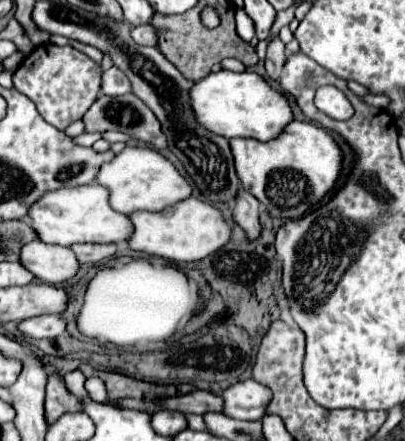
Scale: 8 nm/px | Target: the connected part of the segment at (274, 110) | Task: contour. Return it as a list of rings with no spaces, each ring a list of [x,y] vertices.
[[[220,69],[218,73],[210,73],[202,81],[194,83],[190,97],[198,121],[206,125],[206,129],[226,139],[252,137],[258,141],[272,141],[284,133],[288,123],[294,121],[294,111],[288,95],[272,89],[264,77],[250,71],[234,73]]]

